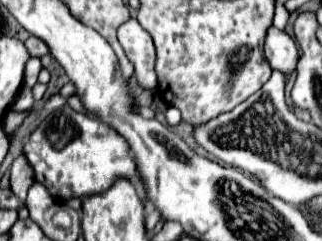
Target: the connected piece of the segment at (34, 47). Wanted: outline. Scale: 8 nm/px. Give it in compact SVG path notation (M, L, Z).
M31 35L27 41L25 41L25 47L27 51L31 53L31 57L41 57L41 55L47 55L49 53L49 47L45 45L45 41L41 41L39 37Z

